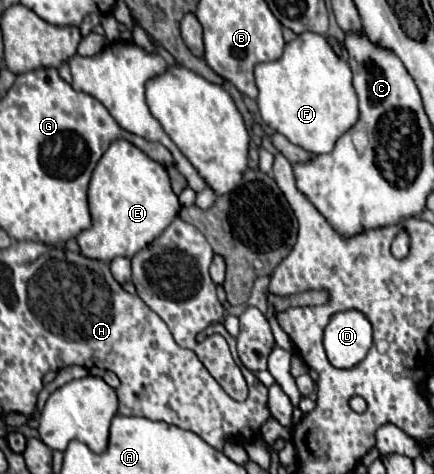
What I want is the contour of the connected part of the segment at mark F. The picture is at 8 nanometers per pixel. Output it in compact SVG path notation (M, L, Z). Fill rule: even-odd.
M303 32L295 40L285 44L283 56L273 62L263 62L255 66L257 76L257 104L263 122L273 128L275 132L283 134L289 142L313 152L313 154L327 154L333 150L337 138L341 138L359 118L357 108L357 94L353 90L353 74L347 62L343 62L327 44L321 34Z

